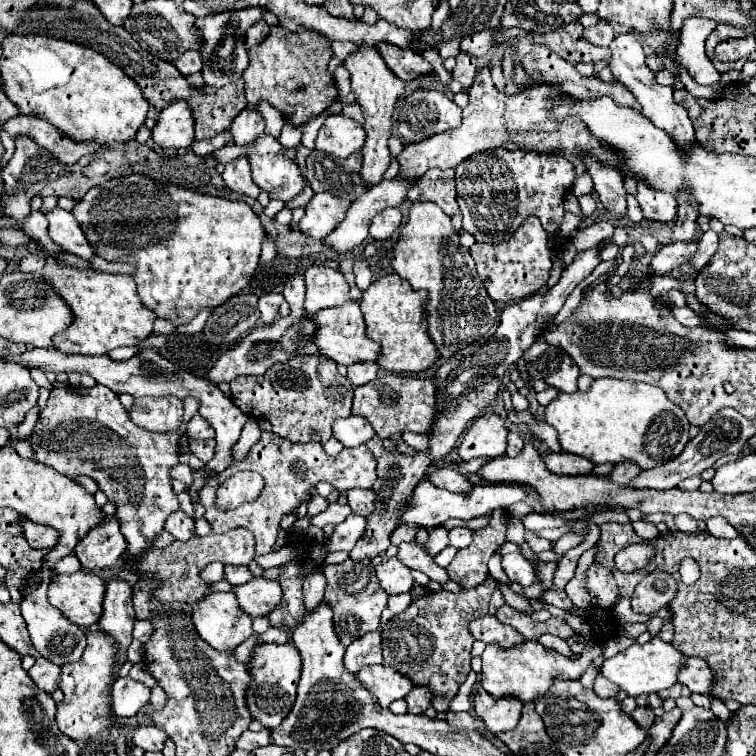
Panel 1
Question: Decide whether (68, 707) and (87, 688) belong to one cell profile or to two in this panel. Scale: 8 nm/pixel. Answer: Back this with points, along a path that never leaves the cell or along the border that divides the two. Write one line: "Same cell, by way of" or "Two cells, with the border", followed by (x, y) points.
Same cell, by way of (81, 701)

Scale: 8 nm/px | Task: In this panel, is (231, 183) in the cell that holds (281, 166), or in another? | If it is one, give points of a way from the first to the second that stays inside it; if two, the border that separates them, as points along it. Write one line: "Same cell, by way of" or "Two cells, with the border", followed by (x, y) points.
Two cells, with the border (226, 166), (232, 161), (245, 157), (245, 160), (250, 164), (252, 181), (261, 190)

